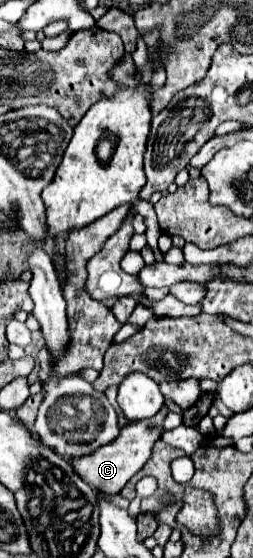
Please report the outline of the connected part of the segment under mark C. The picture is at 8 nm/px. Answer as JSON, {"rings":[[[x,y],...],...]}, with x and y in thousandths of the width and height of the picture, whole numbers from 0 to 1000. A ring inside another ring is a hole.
{"rings":[[[648,729],[601,751],[545,754],[530,762],[482,765],[474,769],[474,780],[451,790],[435,790],[435,797],[387,801],[372,812],[348,812],[340,819],[292,819],[292,826],[277,826],[285,837],[292,837],[292,844],[348,869],[364,869],[379,880],[403,880],[403,884],[474,884],[474,876],[514,862],[514,855],[538,851],[569,837],[569,830],[593,823],[601,797],[617,794],[617,787],[648,772],[640,769],[640,751],[648,751],[656,740],[664,740],[664,729]]]}

